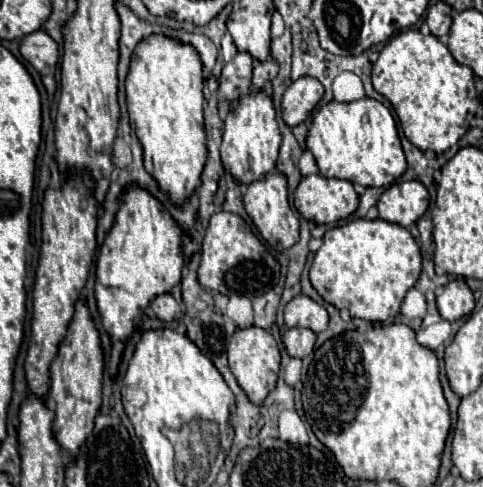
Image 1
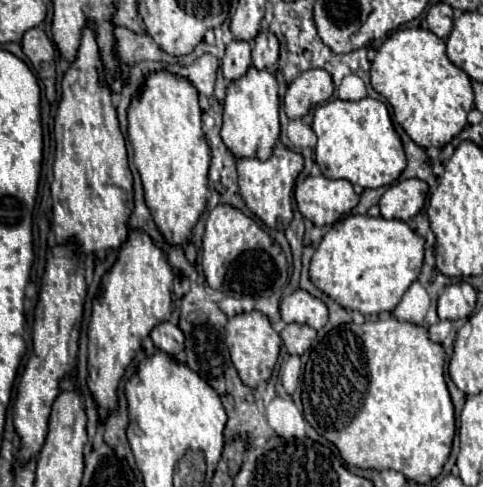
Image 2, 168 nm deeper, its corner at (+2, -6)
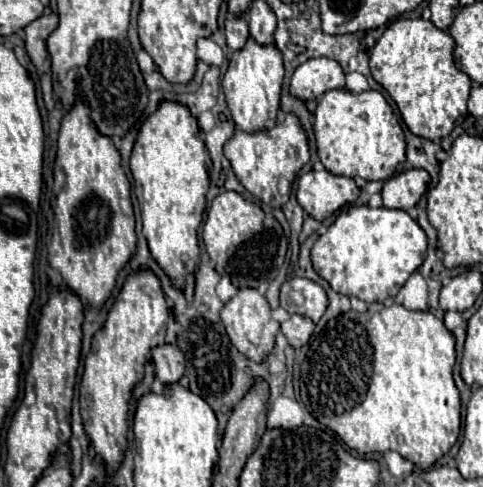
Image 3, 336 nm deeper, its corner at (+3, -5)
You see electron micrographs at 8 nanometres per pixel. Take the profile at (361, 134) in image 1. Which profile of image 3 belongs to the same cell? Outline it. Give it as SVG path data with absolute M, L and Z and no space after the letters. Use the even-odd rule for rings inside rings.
M329 90L315 110L315 140L323 166L341 176L361 176L365 180L389 180L405 160L405 136L393 108L377 90L353 94L349 90Z

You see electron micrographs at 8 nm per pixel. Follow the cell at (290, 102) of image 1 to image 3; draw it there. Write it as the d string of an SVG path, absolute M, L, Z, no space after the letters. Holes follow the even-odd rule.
M313 58L301 64L291 78L291 94L301 100L317 100L325 92L343 88L345 72L331 58Z

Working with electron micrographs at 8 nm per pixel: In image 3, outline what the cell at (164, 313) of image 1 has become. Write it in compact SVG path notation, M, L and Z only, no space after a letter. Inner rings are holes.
M163 344L153 348L153 366L161 384L167 386L169 382L179 382L183 378L185 356L179 348L171 344Z

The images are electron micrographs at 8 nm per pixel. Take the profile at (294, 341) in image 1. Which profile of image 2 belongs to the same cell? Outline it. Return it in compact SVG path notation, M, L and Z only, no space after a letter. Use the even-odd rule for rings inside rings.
M290 323L282 329L280 333L286 349L290 355L302 355L304 351L310 349L314 337L316 337L316 331L308 325L298 325L298 323Z

